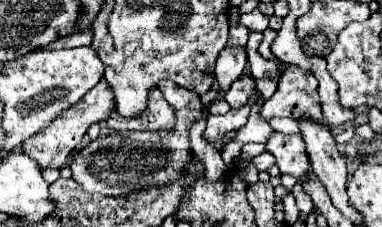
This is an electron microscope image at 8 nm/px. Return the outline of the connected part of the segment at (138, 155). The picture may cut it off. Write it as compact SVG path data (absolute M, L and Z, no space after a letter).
M162 80L158 88L174 110L174 116L176 116L174 130L170 130L170 134L166 134L166 130L158 130L158 132L128 132L126 130L126 132L110 132L104 138L92 140L88 146L84 146L80 152L74 154L70 164L72 178L86 192L126 198L130 194L140 194L150 188L178 182L182 174L186 174L186 166L194 160L188 134L196 120L206 118L206 112L202 108L200 96L194 94L192 90L180 88L170 80Z

